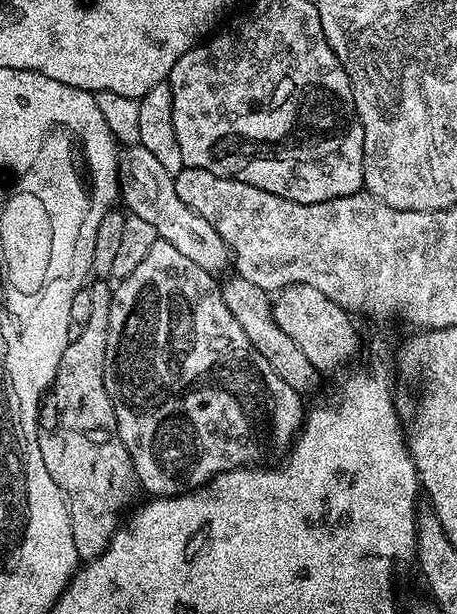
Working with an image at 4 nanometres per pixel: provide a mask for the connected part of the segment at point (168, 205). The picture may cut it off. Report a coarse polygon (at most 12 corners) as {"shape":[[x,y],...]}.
{"shape":[[138,146],[120,155],[119,194],[189,262],[212,274],[233,257],[177,198],[174,176]]}

